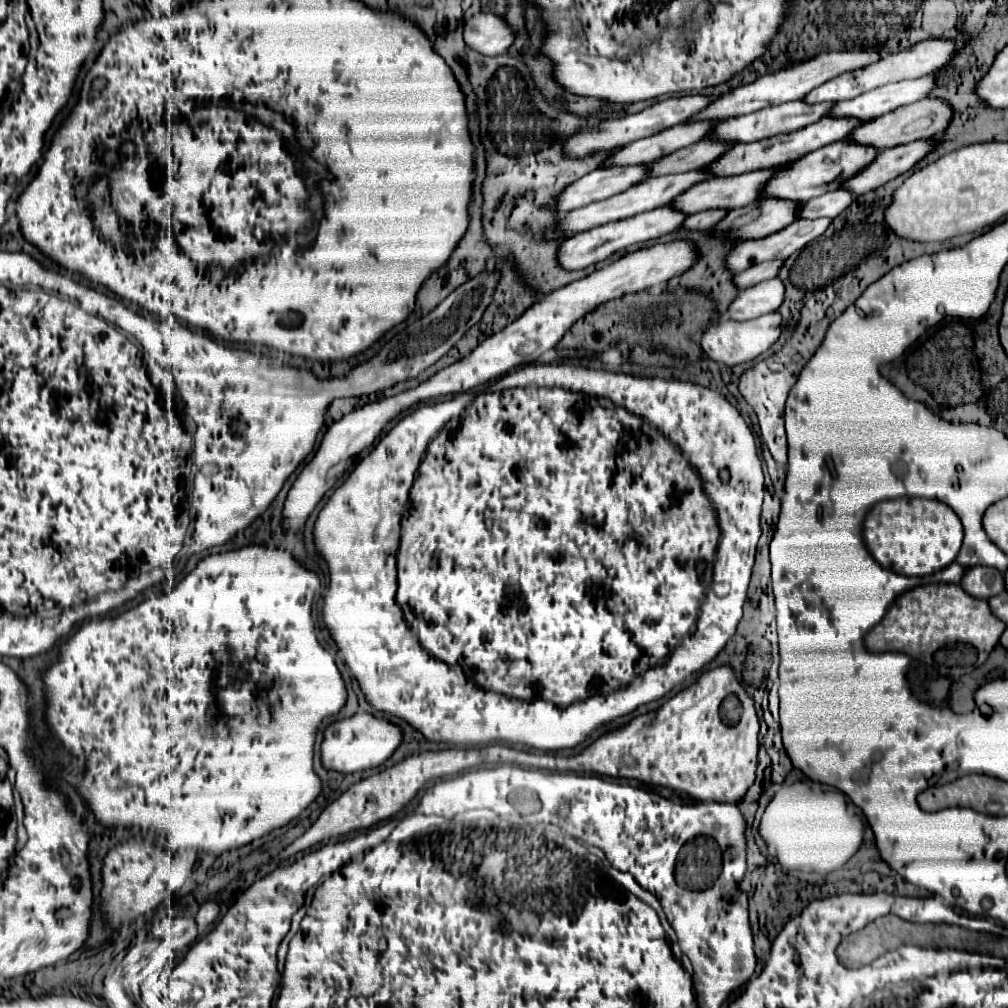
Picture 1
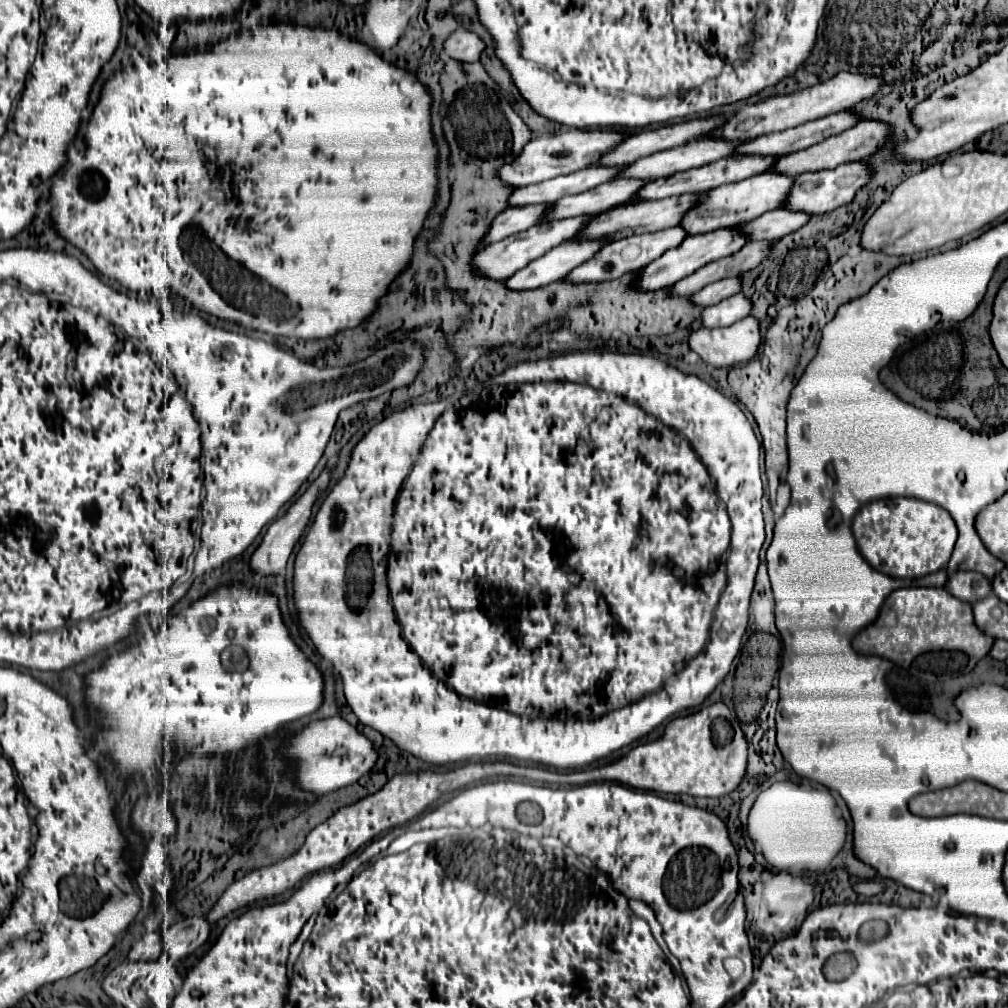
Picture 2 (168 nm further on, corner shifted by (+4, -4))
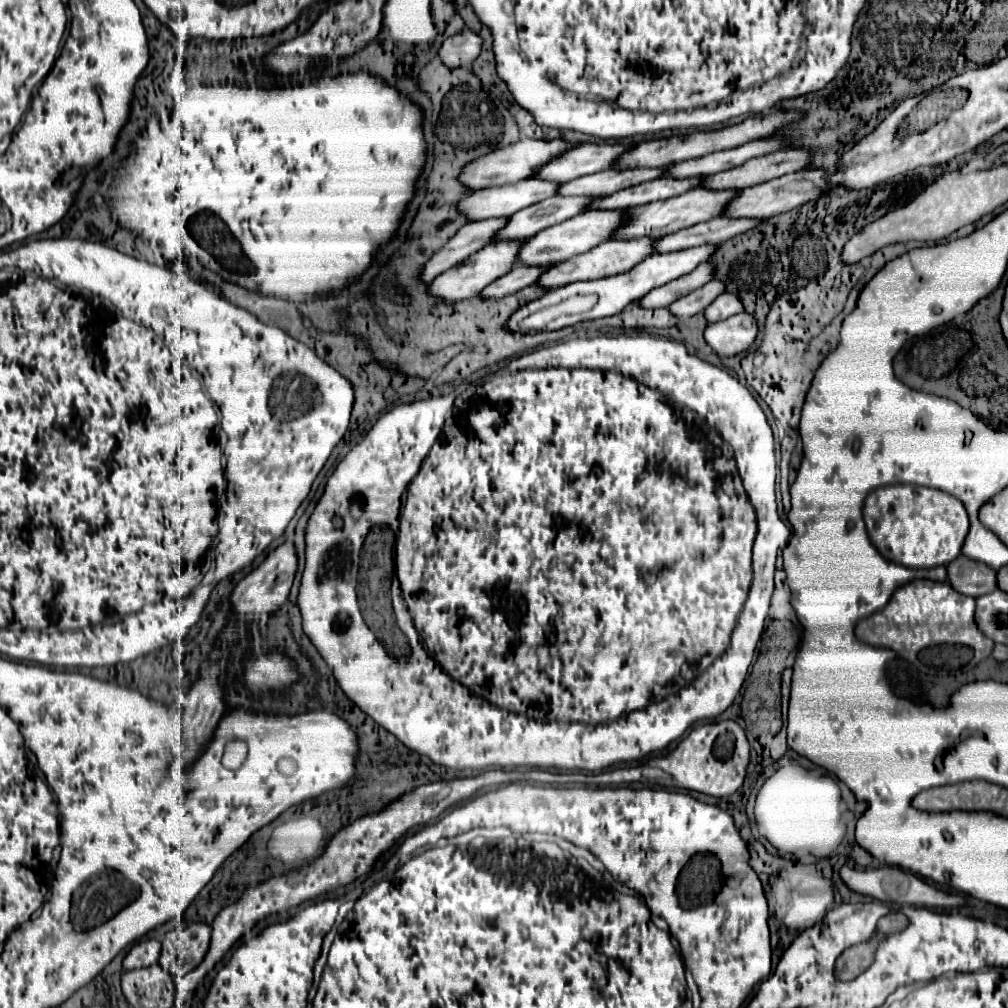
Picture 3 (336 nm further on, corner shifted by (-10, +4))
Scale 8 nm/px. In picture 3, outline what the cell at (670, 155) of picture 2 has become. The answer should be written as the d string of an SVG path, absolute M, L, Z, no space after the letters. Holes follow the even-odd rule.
M668 167L660 169L606 169L600 173L584 175L574 181L560 185L560 195L612 195L620 189L628 189L632 185L652 181L662 177Z

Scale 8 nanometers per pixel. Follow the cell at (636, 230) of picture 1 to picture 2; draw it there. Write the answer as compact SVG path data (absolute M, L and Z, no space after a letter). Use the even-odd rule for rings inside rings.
M564 241L506 279L506 287L528 291L560 281L570 269L588 261L602 245L606 245L606 241Z

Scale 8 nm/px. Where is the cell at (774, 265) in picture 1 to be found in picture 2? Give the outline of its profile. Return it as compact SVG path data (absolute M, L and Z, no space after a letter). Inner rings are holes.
M730 277L730 279L720 279L720 281L714 281L710 285L706 285L702 291L694 293L690 297L690 301L694 301L696 307L708 307L708 305L716 305L720 303L722 299L730 297L730 295L736 295L740 291L740 281L738 277Z

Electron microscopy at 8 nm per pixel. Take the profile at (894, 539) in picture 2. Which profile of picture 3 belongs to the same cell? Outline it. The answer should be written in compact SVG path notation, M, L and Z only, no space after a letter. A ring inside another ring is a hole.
M888 485L874 489L864 501L864 523L874 547L892 563L928 569L954 561L970 529L964 505L938 489L920 485Z

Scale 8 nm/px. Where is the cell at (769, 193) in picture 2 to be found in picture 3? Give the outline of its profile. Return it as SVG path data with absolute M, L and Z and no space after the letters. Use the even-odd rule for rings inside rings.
M704 187L692 189L688 193L682 193L678 197L670 197L664 201L654 201L648 205L640 205L640 207L632 207L632 213L628 213L628 225L624 225L620 229L620 233L616 233L614 239L630 239L630 237L664 237L668 233L676 233L680 229L692 227L696 223L702 221L710 221L714 217L722 217L724 209L728 209L728 203L734 201L738 197L738 189L720 189L720 191L710 191Z

